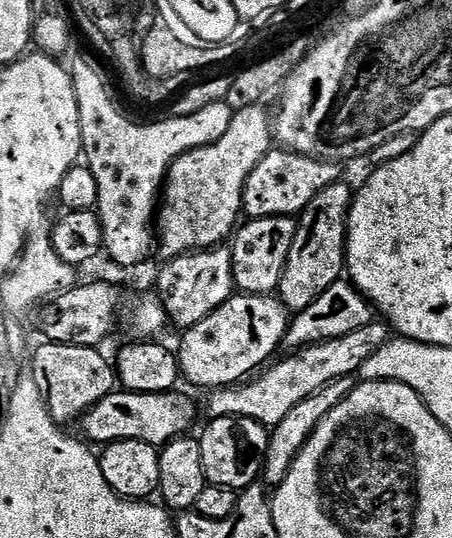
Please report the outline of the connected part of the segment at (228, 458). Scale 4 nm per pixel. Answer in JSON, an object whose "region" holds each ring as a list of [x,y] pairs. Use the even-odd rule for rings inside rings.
{"region":[[[242,416],[212,418],[208,423],[205,433],[200,433],[199,436],[206,481],[238,490],[258,483],[265,466],[265,451],[269,441],[269,432],[265,425]]]}

